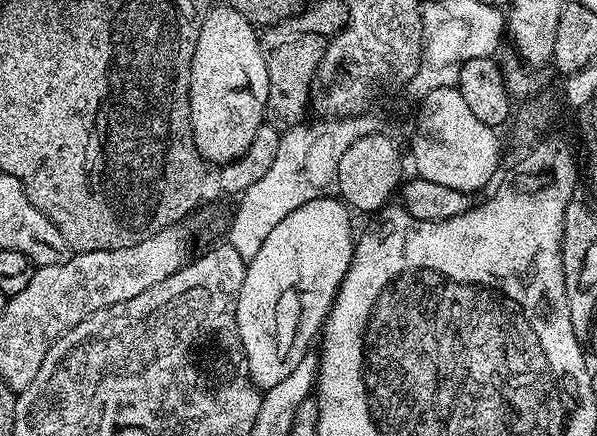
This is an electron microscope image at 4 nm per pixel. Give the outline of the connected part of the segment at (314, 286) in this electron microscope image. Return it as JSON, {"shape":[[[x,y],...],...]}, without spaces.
{"shape":[[[336,196],[311,199],[303,203],[303,207],[290,211],[287,219],[279,222],[271,235],[263,239],[259,255],[246,264],[243,287],[237,300],[237,326],[249,374],[258,389],[264,391],[275,387],[275,383],[281,382],[297,366],[303,355],[311,352],[312,345],[309,344],[318,340],[353,258],[355,232],[349,216],[351,213],[345,202]]]}

